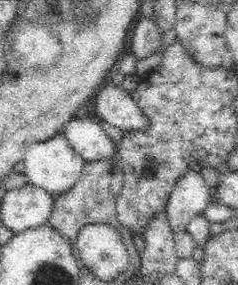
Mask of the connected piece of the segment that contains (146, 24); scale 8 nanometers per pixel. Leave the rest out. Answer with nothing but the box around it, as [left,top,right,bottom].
[130,16,162,61]

